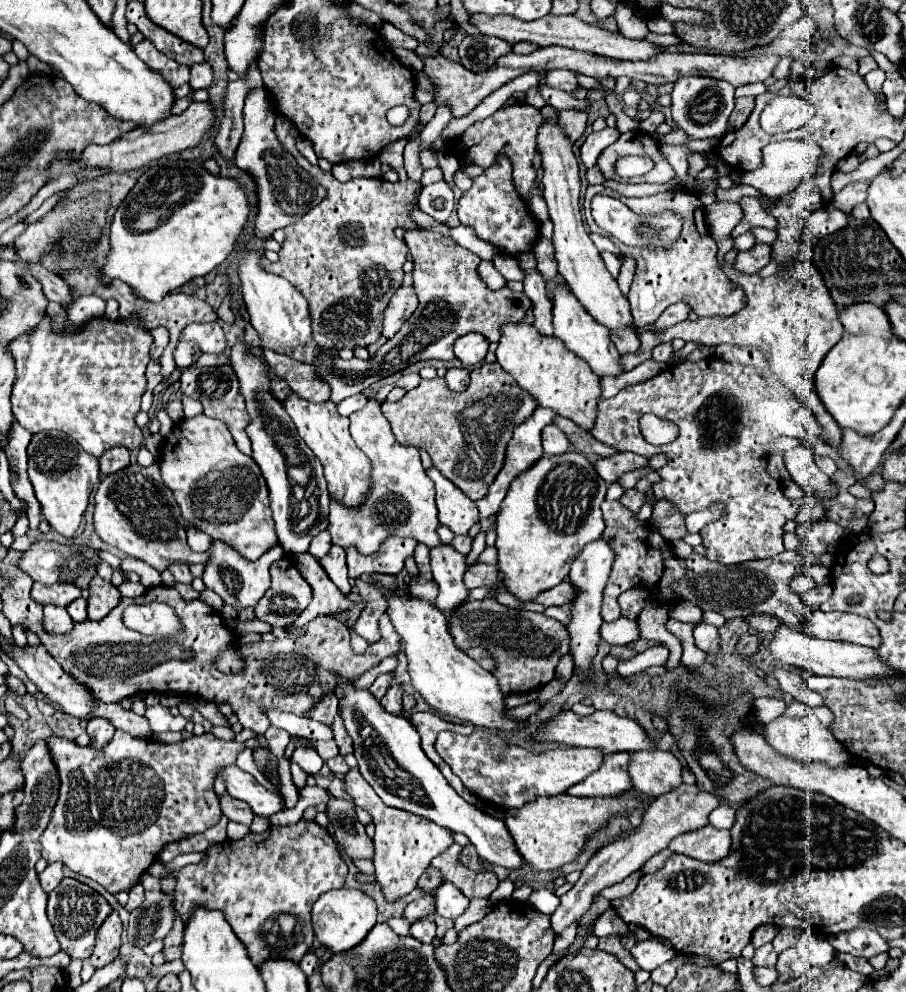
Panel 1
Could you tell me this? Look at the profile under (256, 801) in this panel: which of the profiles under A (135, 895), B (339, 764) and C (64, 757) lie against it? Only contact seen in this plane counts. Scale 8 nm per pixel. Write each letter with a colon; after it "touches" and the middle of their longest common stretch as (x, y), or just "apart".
A: apart
B: apart
C: touches (225, 767)

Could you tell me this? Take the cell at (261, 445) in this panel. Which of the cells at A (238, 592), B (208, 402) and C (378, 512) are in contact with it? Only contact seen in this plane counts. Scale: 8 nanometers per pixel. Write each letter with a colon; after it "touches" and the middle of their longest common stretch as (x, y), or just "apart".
A: touches (282, 548)
B: touches (245, 406)
C: touches (328, 513)

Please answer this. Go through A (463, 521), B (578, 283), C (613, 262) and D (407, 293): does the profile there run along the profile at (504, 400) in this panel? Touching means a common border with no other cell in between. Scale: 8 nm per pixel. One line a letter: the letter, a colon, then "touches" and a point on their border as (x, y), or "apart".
A: touches (453, 483)
B: apart
C: apart
D: apart

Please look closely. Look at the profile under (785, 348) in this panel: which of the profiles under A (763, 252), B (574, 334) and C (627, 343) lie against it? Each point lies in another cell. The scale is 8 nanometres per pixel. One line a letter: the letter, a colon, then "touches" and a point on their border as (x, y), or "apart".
A: touches (738, 269)
B: touches (621, 363)
C: touches (637, 349)

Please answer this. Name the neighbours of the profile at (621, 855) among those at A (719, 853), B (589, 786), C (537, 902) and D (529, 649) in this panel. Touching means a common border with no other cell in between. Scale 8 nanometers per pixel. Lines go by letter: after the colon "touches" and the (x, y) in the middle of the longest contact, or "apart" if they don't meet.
A: touches (686, 832)
B: apart
C: touches (557, 907)
D: apart

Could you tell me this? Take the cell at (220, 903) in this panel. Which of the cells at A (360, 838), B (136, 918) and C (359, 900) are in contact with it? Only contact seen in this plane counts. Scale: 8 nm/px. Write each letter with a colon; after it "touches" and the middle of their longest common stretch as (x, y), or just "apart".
A: touches (339, 847)
B: touches (173, 904)
C: touches (315, 903)

